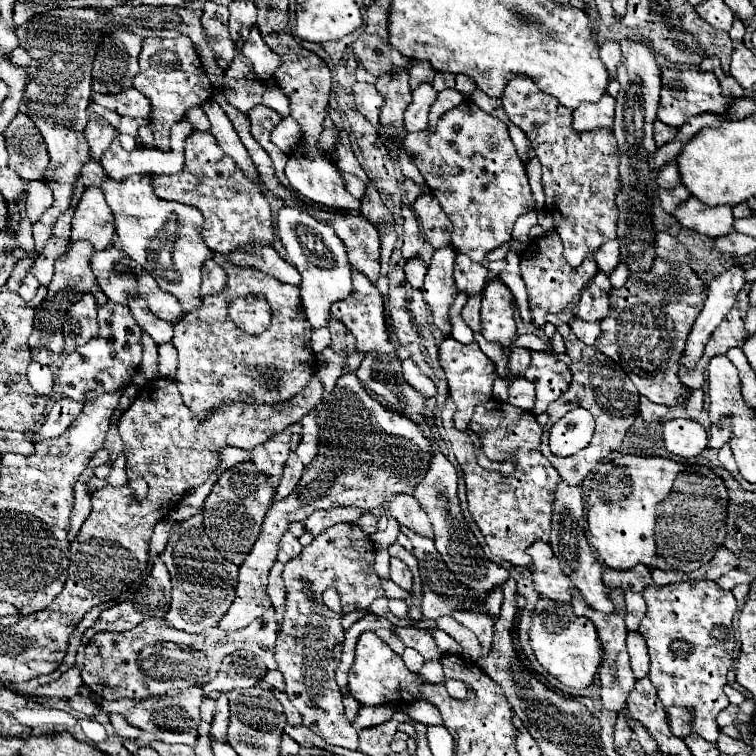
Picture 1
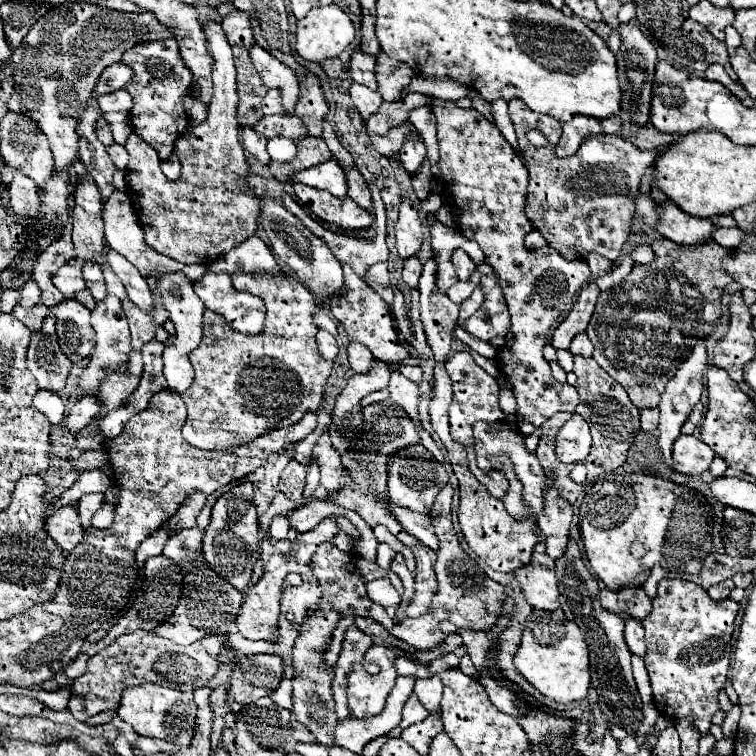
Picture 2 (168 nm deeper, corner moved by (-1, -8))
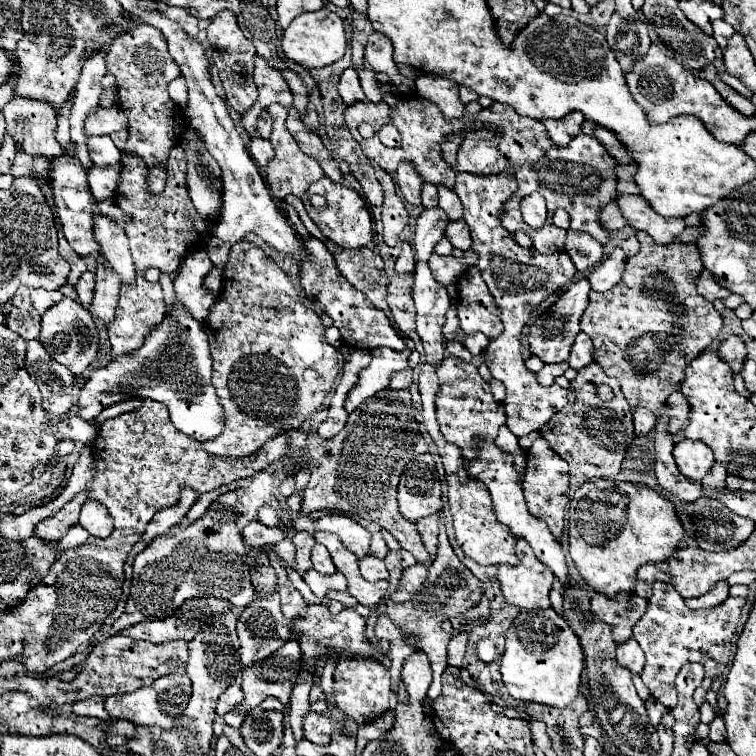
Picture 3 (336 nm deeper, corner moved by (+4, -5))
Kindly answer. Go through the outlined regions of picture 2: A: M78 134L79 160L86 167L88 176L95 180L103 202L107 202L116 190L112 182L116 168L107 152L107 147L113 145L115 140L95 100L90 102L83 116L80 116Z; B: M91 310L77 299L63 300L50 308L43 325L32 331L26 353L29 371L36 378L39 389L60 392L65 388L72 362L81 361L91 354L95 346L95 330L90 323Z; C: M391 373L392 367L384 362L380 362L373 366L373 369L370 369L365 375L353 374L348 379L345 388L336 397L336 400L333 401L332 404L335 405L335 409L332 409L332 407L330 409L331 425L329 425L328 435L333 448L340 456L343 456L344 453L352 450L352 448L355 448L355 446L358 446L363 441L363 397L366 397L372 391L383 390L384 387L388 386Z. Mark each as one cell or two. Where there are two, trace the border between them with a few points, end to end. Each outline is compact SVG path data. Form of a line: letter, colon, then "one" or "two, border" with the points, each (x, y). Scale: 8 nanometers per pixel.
A: two, border (101, 116), (95, 121), (94, 133), (107, 146)
B: two, border (50, 311), (55, 318), (55, 332), (60, 350), (72, 361)
C: one

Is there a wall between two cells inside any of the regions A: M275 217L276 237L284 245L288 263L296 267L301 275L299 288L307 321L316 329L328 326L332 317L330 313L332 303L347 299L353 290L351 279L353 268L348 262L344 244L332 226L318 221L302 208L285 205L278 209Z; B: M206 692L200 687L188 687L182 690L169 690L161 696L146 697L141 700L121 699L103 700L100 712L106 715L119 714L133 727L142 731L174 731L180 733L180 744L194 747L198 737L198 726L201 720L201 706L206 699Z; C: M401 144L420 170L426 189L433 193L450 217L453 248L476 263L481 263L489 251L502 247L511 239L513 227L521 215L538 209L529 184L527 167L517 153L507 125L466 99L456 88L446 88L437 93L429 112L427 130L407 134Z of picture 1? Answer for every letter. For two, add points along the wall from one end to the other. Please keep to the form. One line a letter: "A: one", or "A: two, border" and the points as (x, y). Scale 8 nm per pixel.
A: one
B: one
C: two, border (465, 99), (448, 110), (437, 121), (433, 133), (430, 133), (427, 129)

